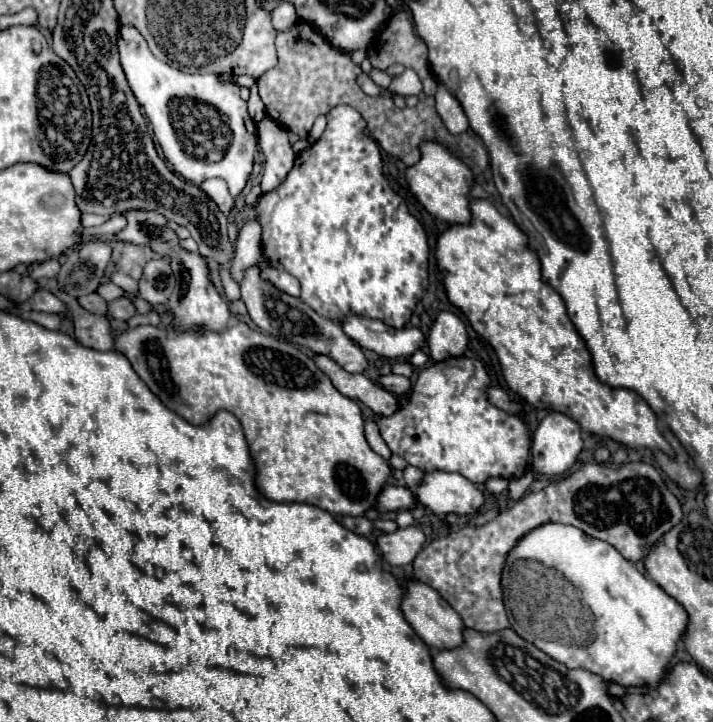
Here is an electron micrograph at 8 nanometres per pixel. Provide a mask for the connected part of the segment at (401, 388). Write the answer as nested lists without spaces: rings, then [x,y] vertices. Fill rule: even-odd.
[[[385,374],[385,376],[379,376],[377,382],[379,382],[385,390],[389,390],[389,392],[393,392],[393,394],[399,394],[399,396],[401,396],[401,394],[407,394],[407,392],[409,392],[409,386],[411,386],[409,378],[397,376],[397,374]]]

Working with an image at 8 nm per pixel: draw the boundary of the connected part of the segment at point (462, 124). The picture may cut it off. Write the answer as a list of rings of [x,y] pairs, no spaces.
[[[439,84],[439,90],[435,94],[435,102],[437,102],[439,116],[451,134],[461,134],[469,128],[469,122],[467,122],[467,116],[463,112],[461,104],[443,84]]]

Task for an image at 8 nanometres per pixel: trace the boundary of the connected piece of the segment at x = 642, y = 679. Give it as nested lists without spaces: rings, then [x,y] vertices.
[[[545,522],[527,532],[507,554],[503,576],[507,576],[507,580],[501,582],[503,598],[513,630],[567,668],[583,668],[621,686],[657,686],[687,626],[687,612],[677,600],[643,576],[635,564],[625,560],[609,542],[591,538],[577,526]]]

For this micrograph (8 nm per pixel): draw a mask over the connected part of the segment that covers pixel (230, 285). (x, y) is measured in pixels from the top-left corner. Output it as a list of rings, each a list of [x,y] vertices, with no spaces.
[[[221,270],[221,280],[223,280],[223,290],[225,290],[225,296],[227,296],[227,300],[229,302],[235,302],[235,300],[239,300],[241,298],[241,294],[239,294],[239,284],[231,278],[231,272],[229,270]]]

